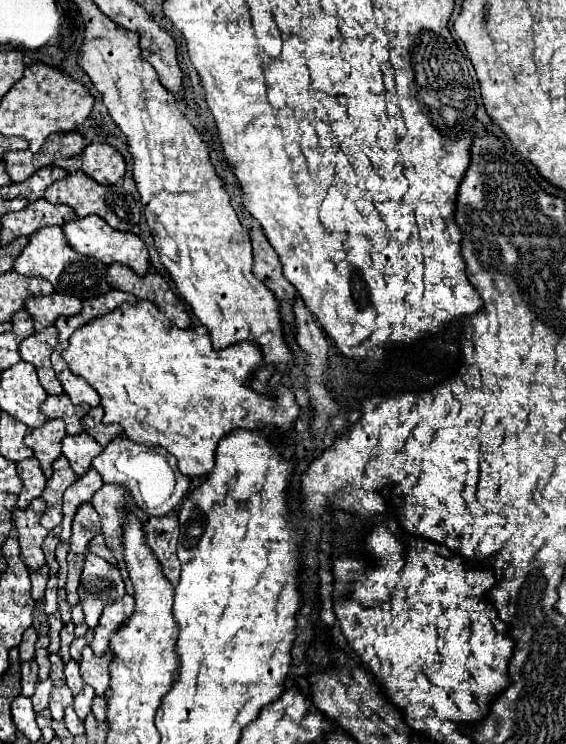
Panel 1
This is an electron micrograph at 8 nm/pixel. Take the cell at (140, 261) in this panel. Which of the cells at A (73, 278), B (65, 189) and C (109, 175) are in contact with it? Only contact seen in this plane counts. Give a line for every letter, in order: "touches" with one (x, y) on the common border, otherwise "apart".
A: touches (80, 252)
B: touches (109, 224)
C: apart

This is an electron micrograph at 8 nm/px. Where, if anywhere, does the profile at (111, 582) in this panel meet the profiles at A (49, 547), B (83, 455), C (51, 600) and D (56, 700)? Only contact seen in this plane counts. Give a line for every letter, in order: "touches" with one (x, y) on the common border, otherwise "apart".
A: apart
B: apart
C: apart
D: apart

